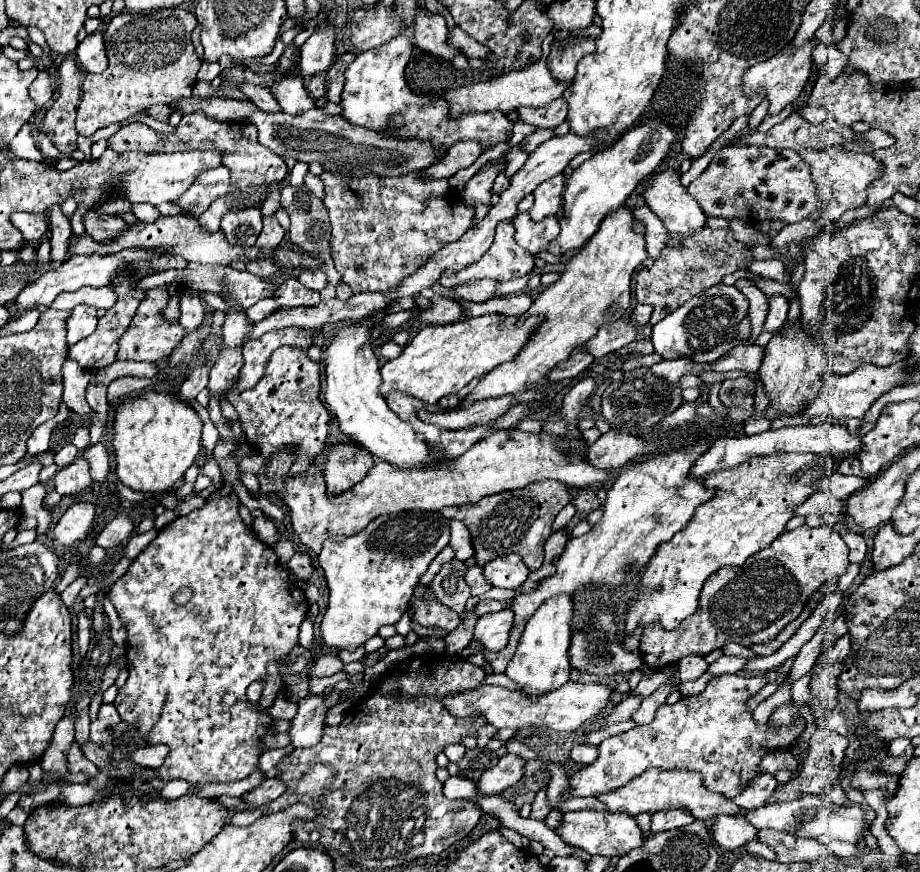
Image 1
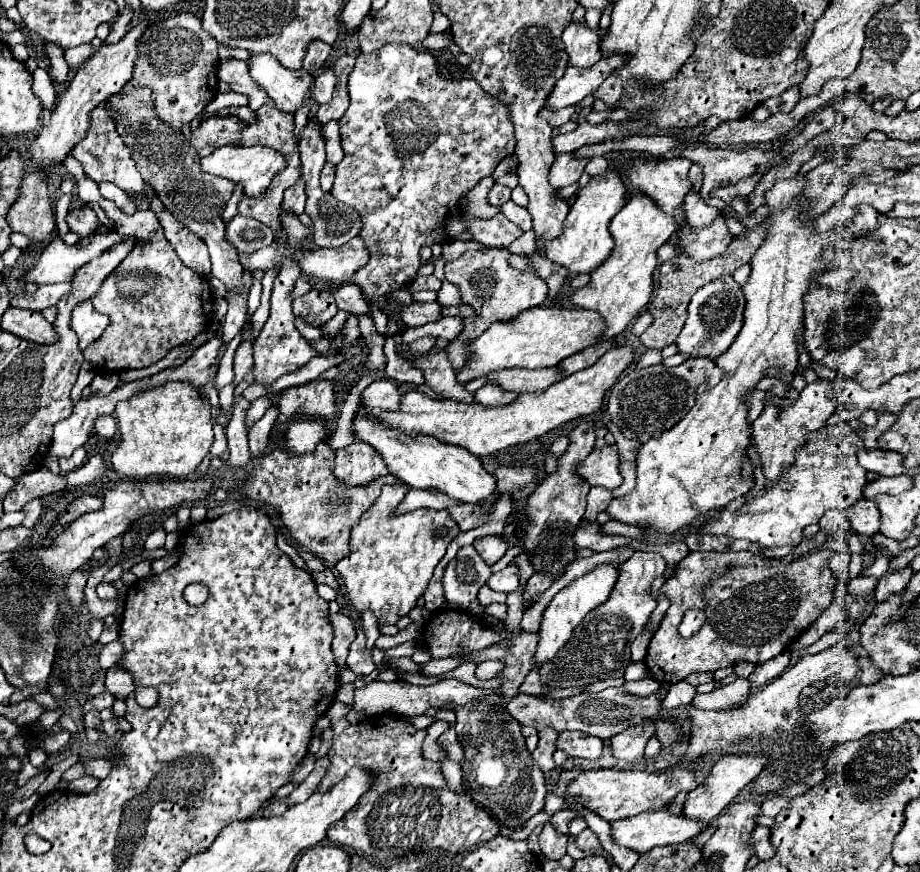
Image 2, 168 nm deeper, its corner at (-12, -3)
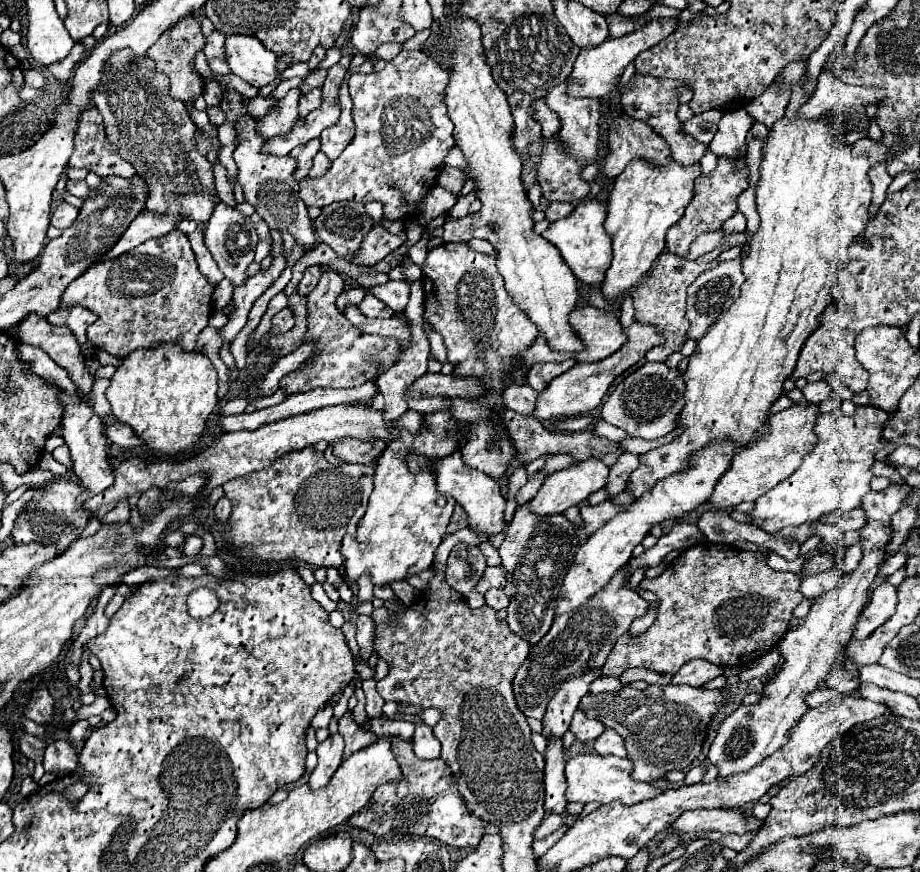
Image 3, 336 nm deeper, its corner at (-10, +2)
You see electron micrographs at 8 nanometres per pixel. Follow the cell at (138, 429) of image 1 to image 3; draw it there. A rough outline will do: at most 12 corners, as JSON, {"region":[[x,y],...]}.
{"region":[[204,354],[124,358],[106,400],[150,450],[198,444],[218,404]]}

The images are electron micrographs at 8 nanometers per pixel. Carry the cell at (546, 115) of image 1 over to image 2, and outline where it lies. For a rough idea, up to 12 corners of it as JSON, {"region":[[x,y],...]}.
{"region":[[576,107],[558,111],[542,109],[538,115],[552,129],[564,125],[574,115]]}

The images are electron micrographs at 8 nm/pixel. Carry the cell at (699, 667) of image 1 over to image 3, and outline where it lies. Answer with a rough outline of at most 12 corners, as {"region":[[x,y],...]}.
{"region":[[706,660],[682,666],[672,684],[704,686],[724,672]]}

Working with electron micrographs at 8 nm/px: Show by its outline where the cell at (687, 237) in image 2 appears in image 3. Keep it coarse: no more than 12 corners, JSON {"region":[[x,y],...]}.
{"region":[[718,156],[696,178],[694,200],[668,230],[684,256],[694,236],[722,228],[748,188],[744,158]]}

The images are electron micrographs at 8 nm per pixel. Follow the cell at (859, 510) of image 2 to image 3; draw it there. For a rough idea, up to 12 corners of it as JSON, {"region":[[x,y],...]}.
{"region":[[864,510],[830,512],[818,522],[838,524],[842,532],[860,530]]}

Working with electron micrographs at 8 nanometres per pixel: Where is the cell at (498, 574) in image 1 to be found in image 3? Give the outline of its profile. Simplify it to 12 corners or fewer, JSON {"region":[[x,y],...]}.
{"region":[[502,566],[486,568],[476,590],[484,594],[488,588],[506,586]]}

